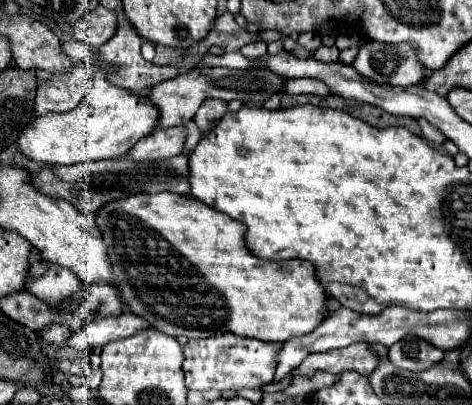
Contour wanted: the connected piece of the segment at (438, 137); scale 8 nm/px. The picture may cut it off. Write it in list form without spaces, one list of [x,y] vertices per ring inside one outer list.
[[[418,119],[418,125],[422,129],[422,135],[430,141],[430,143],[436,143],[436,145],[442,145],[446,141],[446,135],[444,133],[438,133],[438,129],[434,129],[430,123],[426,123],[426,119]]]

